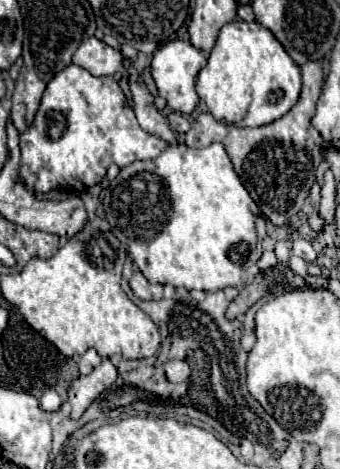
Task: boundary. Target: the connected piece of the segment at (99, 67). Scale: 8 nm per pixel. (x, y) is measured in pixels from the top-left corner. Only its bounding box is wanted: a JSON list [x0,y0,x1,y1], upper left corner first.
[74,36,122,76]

